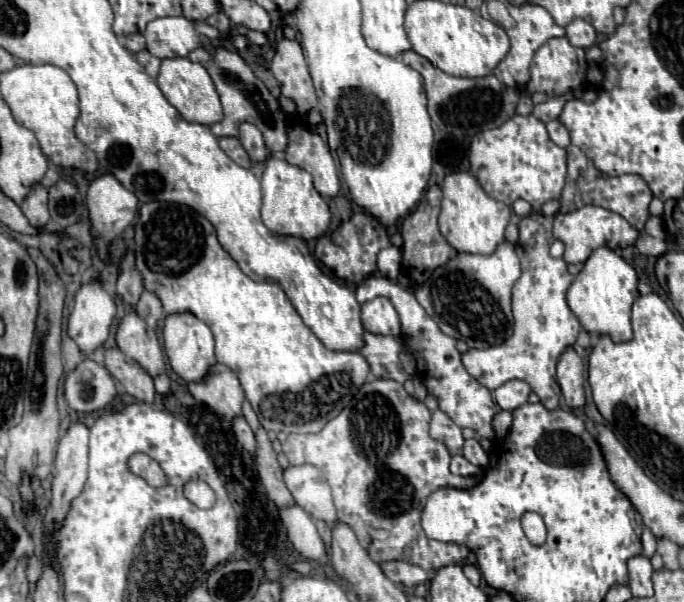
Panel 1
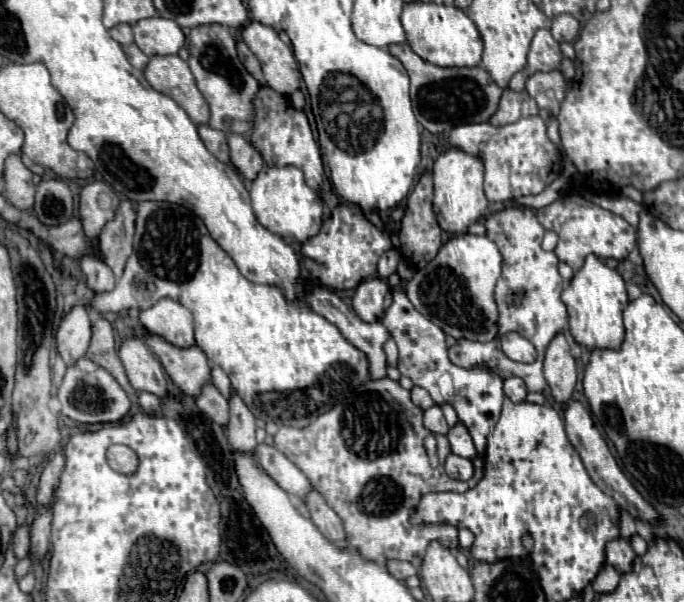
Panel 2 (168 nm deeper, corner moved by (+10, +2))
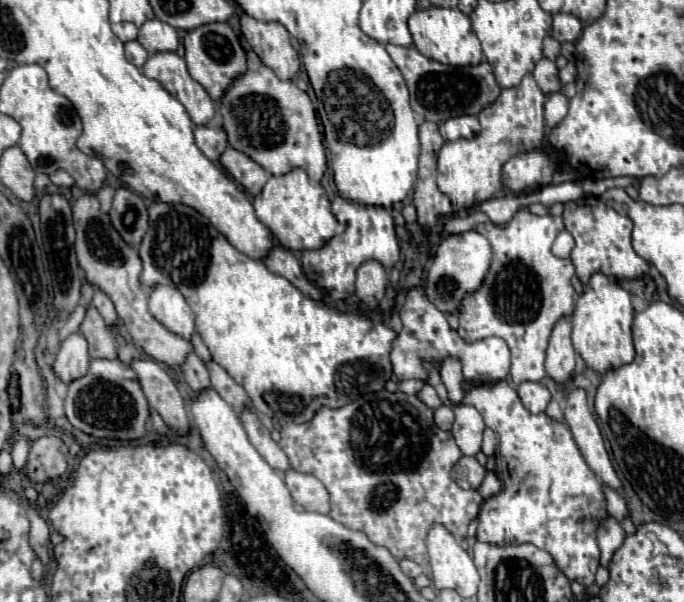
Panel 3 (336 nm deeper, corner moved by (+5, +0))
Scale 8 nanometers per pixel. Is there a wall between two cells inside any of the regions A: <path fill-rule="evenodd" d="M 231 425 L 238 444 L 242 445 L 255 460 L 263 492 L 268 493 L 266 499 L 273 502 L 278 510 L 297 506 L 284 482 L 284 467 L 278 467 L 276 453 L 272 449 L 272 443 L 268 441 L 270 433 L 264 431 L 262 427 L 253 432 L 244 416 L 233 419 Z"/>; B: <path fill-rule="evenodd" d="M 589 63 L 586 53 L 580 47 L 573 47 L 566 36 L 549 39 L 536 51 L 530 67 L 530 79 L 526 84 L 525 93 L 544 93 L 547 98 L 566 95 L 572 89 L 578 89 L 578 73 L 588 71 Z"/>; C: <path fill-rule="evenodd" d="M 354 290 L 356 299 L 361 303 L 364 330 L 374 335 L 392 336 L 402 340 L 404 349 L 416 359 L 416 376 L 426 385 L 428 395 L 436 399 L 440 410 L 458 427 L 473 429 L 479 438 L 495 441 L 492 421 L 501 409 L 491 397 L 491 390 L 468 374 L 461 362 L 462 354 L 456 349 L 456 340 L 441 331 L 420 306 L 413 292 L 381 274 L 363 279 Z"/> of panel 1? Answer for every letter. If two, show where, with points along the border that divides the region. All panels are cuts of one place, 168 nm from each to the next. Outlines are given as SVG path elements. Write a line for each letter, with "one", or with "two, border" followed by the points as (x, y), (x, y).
A: two, border (255, 432), (256, 446), (255, 460)
B: one
C: two, border (361, 304), (376, 296), (384, 296), (397, 313), (401, 339)

